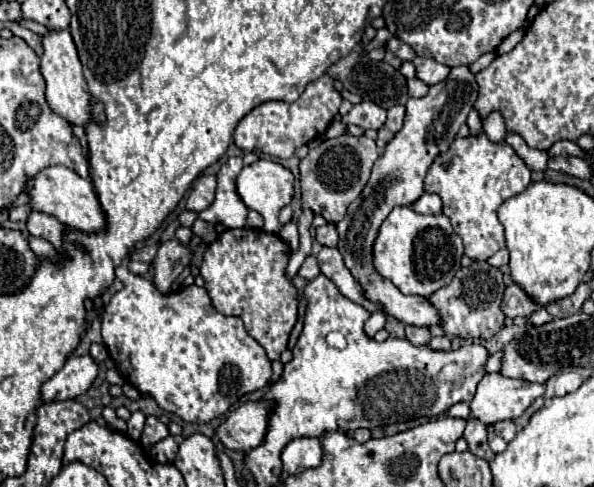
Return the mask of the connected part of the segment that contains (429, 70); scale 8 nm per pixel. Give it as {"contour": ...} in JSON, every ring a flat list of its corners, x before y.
{"contour":[[416,56,414,58,414,66,416,66,416,76,422,82,426,82,428,86,434,86,436,82,442,82,450,74,450,68,440,64,440,62,436,62,434,58,420,58,420,56]]}

